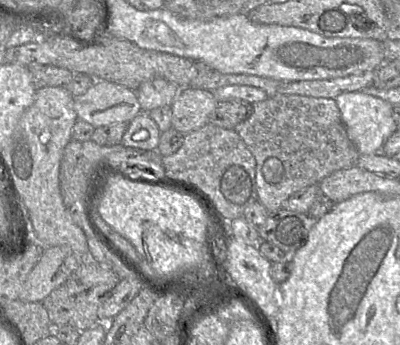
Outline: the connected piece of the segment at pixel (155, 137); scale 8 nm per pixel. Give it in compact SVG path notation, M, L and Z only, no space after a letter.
M141 111L130 122L127 131L121 139L121 144L141 150L156 150L159 145L161 132L155 121Z

